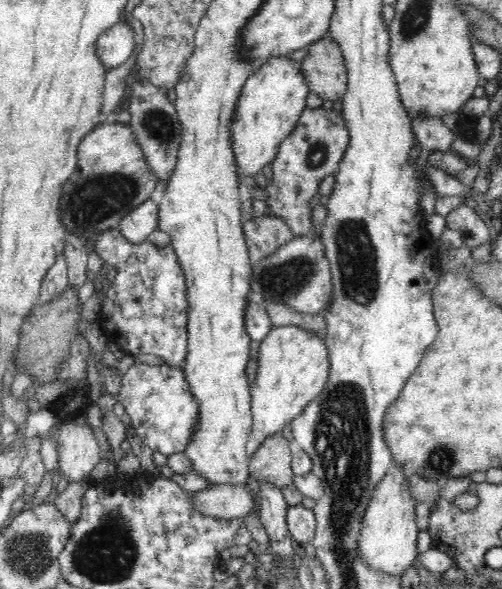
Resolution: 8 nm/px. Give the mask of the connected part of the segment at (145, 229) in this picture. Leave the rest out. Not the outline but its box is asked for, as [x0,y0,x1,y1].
[119,197,159,243]

